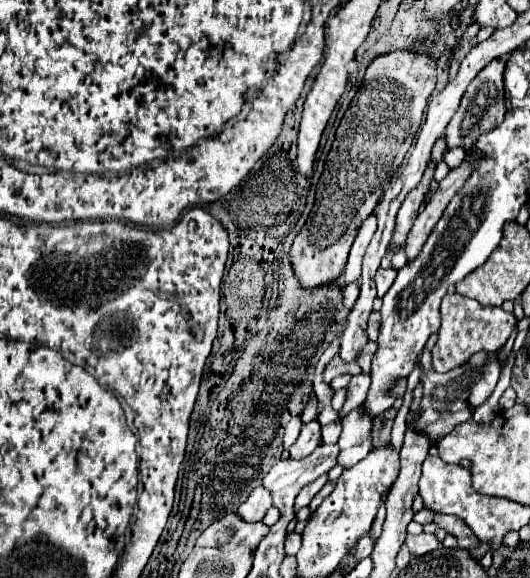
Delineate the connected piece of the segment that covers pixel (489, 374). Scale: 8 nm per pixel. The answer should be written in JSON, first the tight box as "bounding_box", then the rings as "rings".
{"bounding_box":[468,357,501,410],"rings":[[[495,357],[495,363],[487,363],[484,368],[481,380],[476,382],[473,386],[468,402],[472,410],[478,408],[494,391],[498,380],[500,378],[501,367],[500,363]]]}

